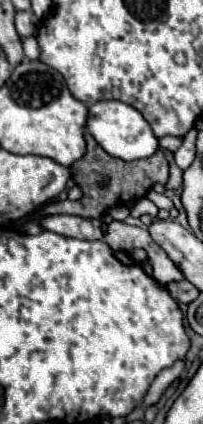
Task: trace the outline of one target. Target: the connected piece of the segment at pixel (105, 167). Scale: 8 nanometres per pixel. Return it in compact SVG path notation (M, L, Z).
M85 133L83 137L87 141L87 151L85 151L85 155L79 161L75 161L71 165L71 177L83 189L83 199L79 199L79 201L53 201L53 203L47 203L39 211L35 211L31 215L31 219L43 219L47 215L61 215L61 213L69 213L69 215L77 215L77 217L85 217L85 219L99 219L101 215L107 213L109 207L129 205L129 203L139 201L151 189L153 183L161 183L161 185L167 183L169 165L167 165L167 159L165 159L161 149L155 151L147 159L139 159L139 161L129 161L127 163L127 161L121 161L121 159L115 159L115 157L107 155L95 143L95 139L89 133Z

